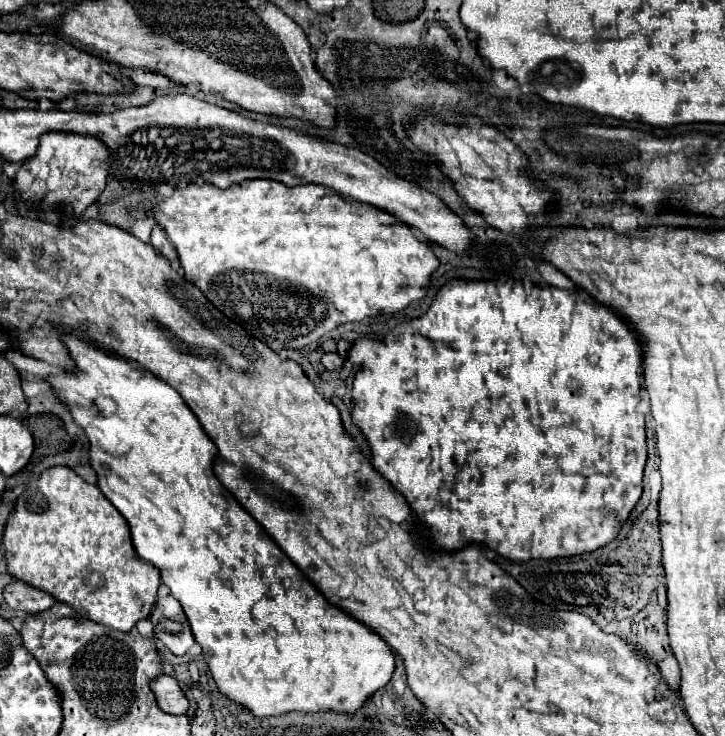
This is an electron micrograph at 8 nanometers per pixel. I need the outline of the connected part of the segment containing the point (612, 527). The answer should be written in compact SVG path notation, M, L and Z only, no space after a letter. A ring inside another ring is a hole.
M451 281L437 293L427 315L415 321L401 323L381 341L359 339L349 351L349 359L359 365L351 391L351 419L369 443L369 461L373 469L381 473L407 499L411 511L419 517L427 530L428 546L432 549L453 553L465 549L471 543L479 543L493 551L499 549L499 555L511 561L559 559L591 553L605 547L617 537L621 529L619 513L623 511L625 523L629 519L629 513L641 499L647 447L645 419L641 413L635 411L641 401L639 393L643 367L639 341L635 339L635 333L627 325L623 325L623 319L611 315L611 311L607 311L605 307L593 309L593 301L589 297L575 295L557 287L533 287L527 297L523 285L513 281ZM419 323L435 323L435 339L421 333Z

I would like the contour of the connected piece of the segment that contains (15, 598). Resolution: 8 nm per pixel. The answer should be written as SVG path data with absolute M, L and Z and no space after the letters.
M11 581L5 587L3 595L11 609L25 611L25 613L41 613L41 611L47 611L55 603L55 599L49 593L39 591L23 581Z

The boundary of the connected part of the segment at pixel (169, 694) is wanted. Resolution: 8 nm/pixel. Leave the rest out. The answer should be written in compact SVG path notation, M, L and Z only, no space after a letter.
M165 673L157 675L155 681L151 681L151 691L155 693L157 703L165 713L171 713L171 715L187 713L189 701L173 677L169 677Z

